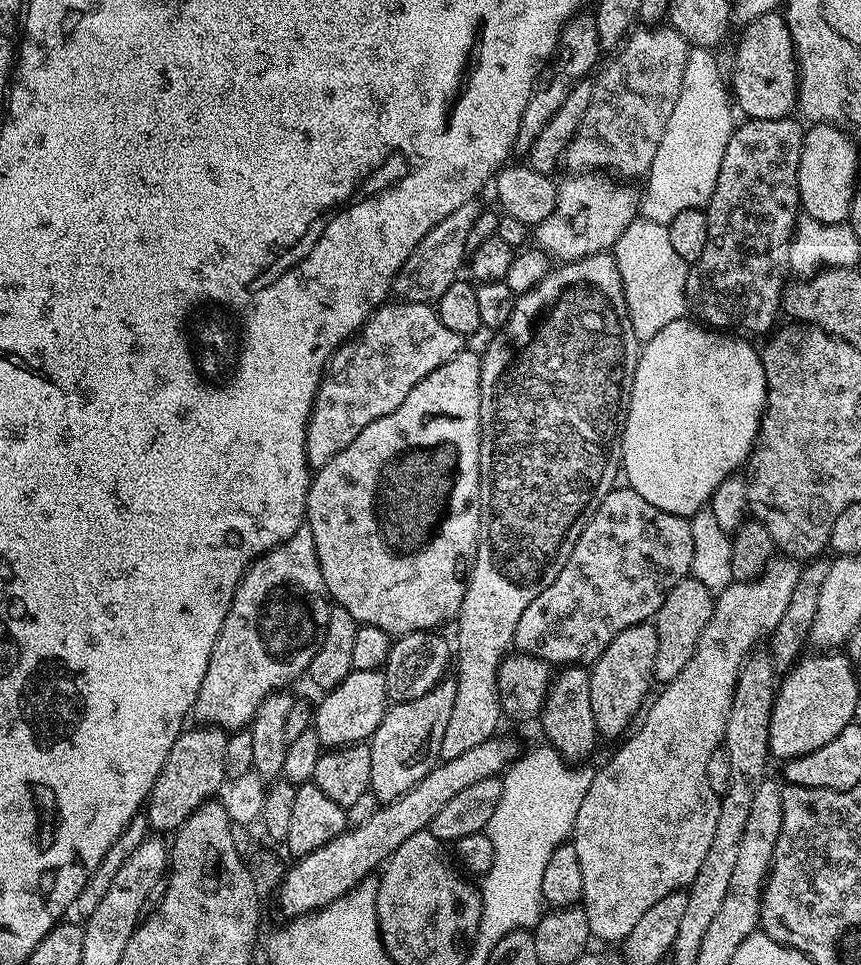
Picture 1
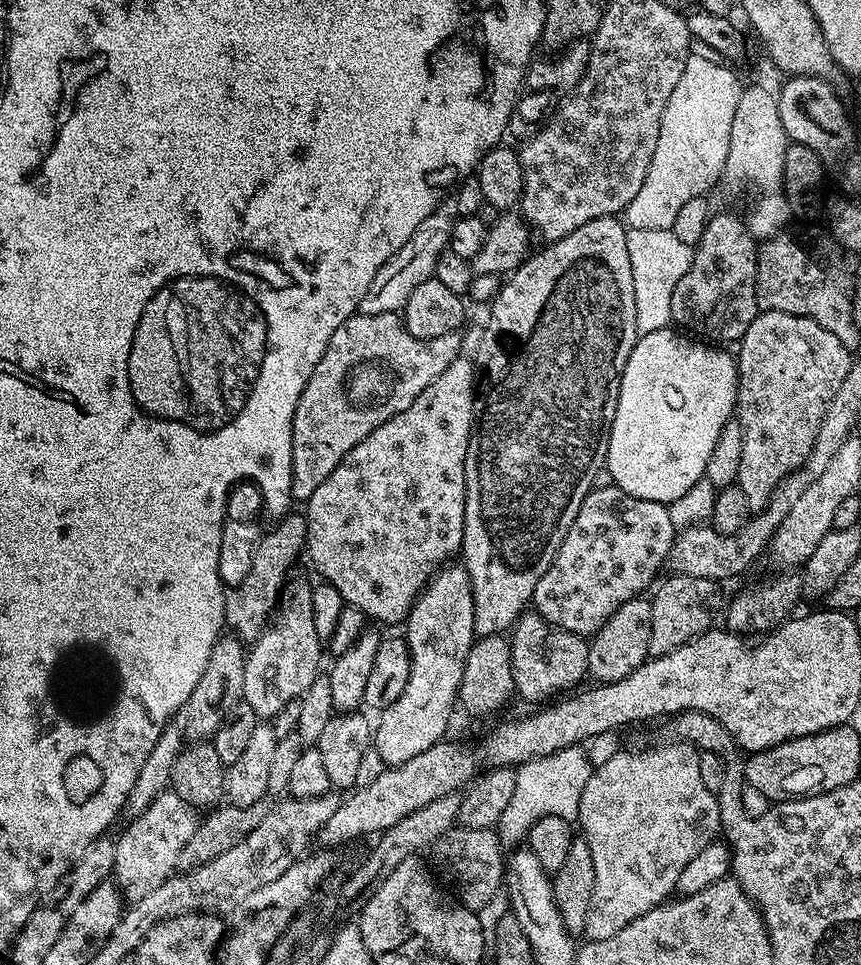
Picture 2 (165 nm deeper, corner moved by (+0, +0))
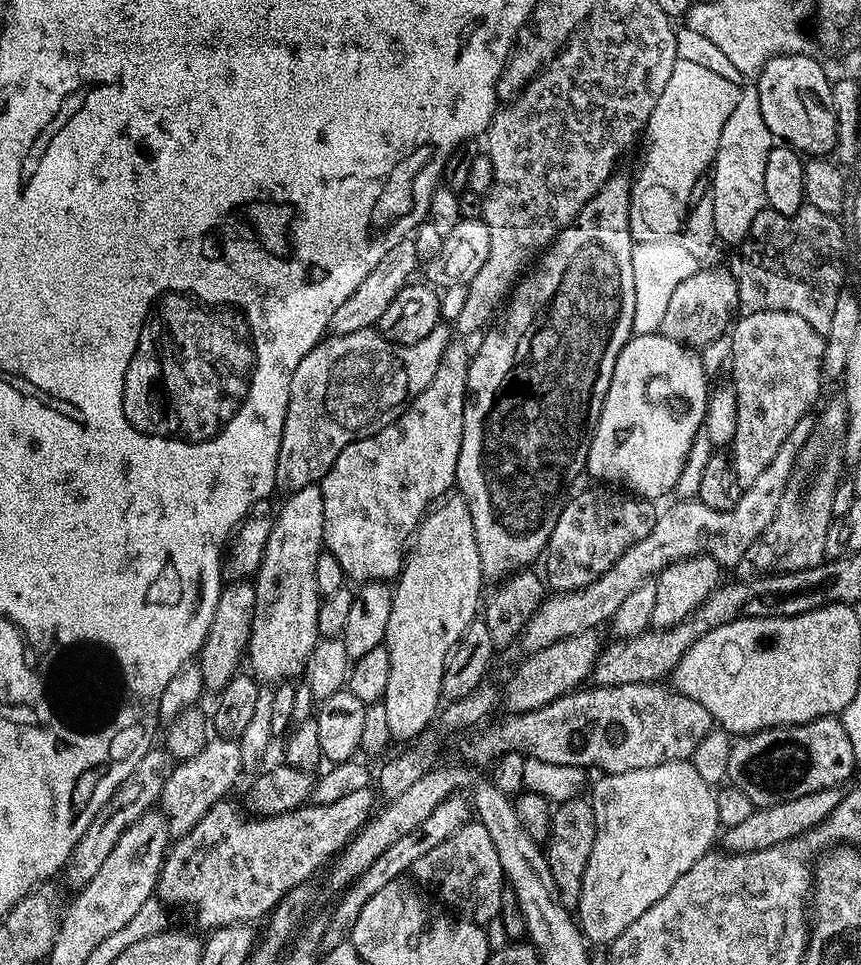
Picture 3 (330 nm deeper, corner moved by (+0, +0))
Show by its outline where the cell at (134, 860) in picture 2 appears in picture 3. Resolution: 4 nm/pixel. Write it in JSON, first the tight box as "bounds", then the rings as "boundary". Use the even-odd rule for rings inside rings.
{"bounds":[159,738,242,837],"boundary":[[[212,738],[198,755],[190,760],[179,761],[173,767],[166,786],[162,786],[159,807],[168,817],[168,830],[173,837],[187,834],[197,822],[219,800],[225,799],[228,792],[240,780],[242,775],[242,750],[232,738]]]}

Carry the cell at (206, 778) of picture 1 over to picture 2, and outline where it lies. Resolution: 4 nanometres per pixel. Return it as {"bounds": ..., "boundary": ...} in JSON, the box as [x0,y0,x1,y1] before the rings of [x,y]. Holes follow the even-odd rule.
{"bounds":[182,634,246,741],"boundary":[[[224,634],[217,639],[214,650],[210,650],[210,662],[206,662],[206,670],[202,670],[202,678],[198,678],[194,694],[190,694],[182,709],[184,734],[189,741],[211,741],[218,726],[222,726],[228,711],[243,701],[245,655],[246,644],[239,636]]]}

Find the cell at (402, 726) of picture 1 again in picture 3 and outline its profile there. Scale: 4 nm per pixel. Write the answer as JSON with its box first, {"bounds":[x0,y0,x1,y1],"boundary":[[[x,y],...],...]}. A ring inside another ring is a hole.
{"bounds":[382,495,485,741],"boundary":[[[449,495],[441,499],[420,521],[404,567],[394,584],[390,623],[386,626],[383,642],[390,654],[390,683],[386,686],[382,702],[386,706],[390,734],[397,741],[415,741],[435,721],[436,713],[442,707],[442,678],[448,655],[481,611],[480,583],[485,583],[485,580],[484,571],[480,568],[478,542],[474,538],[474,518],[470,518],[470,510],[463,496]]]}

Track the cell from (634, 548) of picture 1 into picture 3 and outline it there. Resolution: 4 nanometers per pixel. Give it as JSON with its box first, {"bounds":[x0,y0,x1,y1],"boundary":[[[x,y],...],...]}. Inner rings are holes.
{"bounds":[543,486,658,592],"boundary":[[[608,486],[596,487],[600,488],[580,492],[569,504],[567,501],[560,509],[558,522],[554,522],[543,571],[547,587],[556,592],[573,592],[590,586],[590,582],[606,574],[606,570],[610,570],[610,566],[614,566],[630,546],[642,542],[656,525],[658,508],[653,501]]]}

